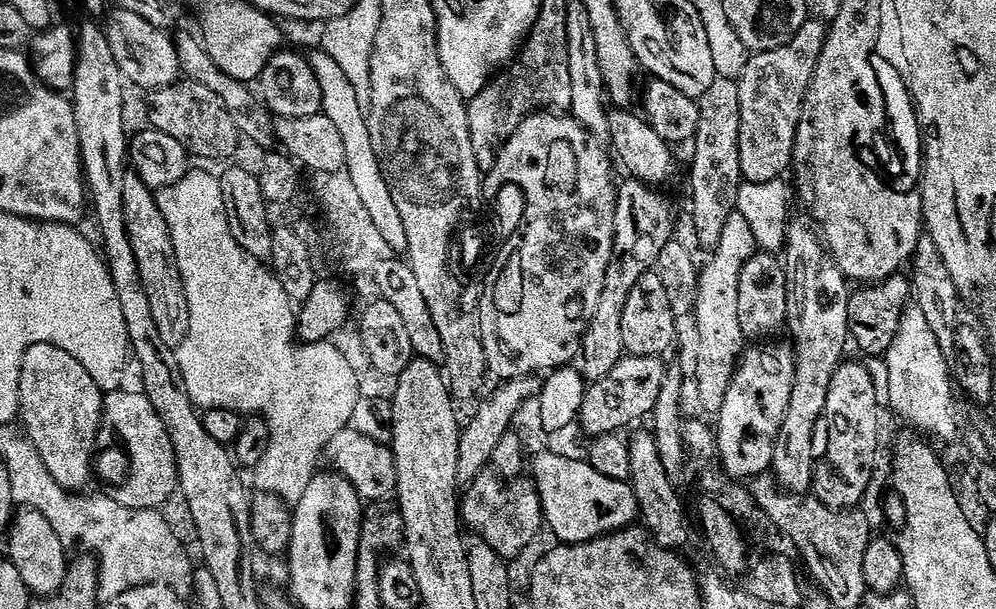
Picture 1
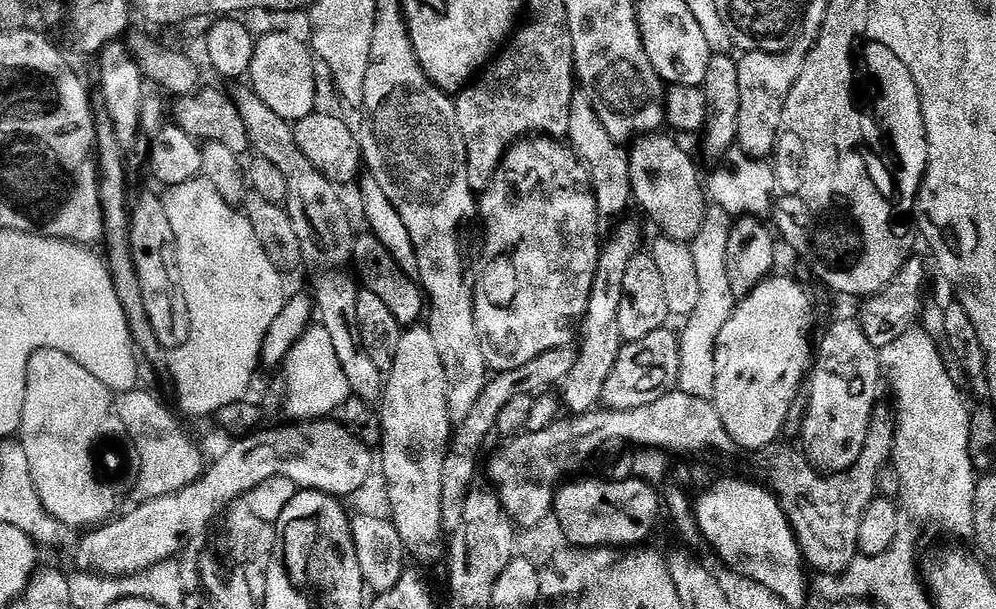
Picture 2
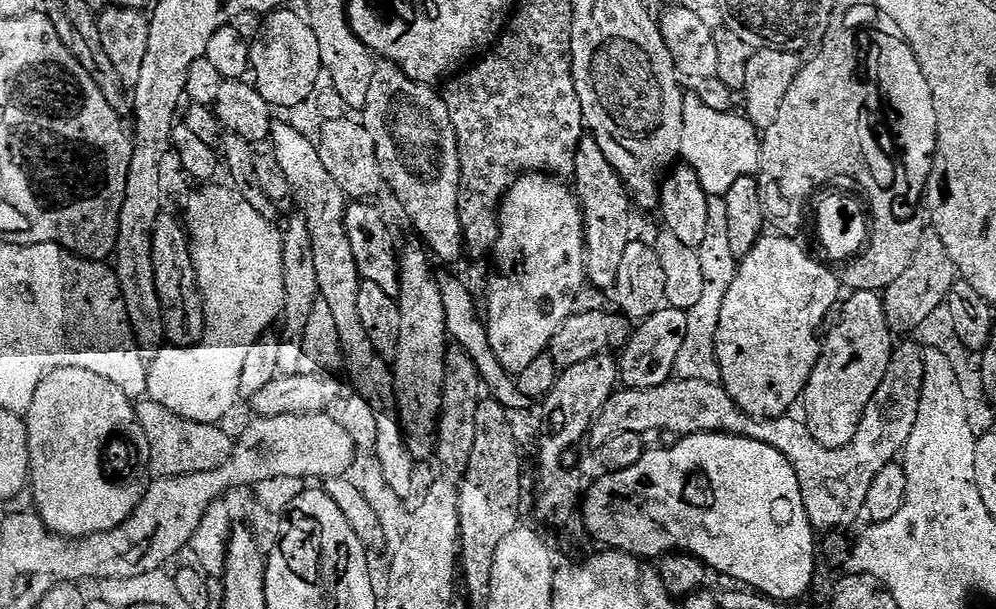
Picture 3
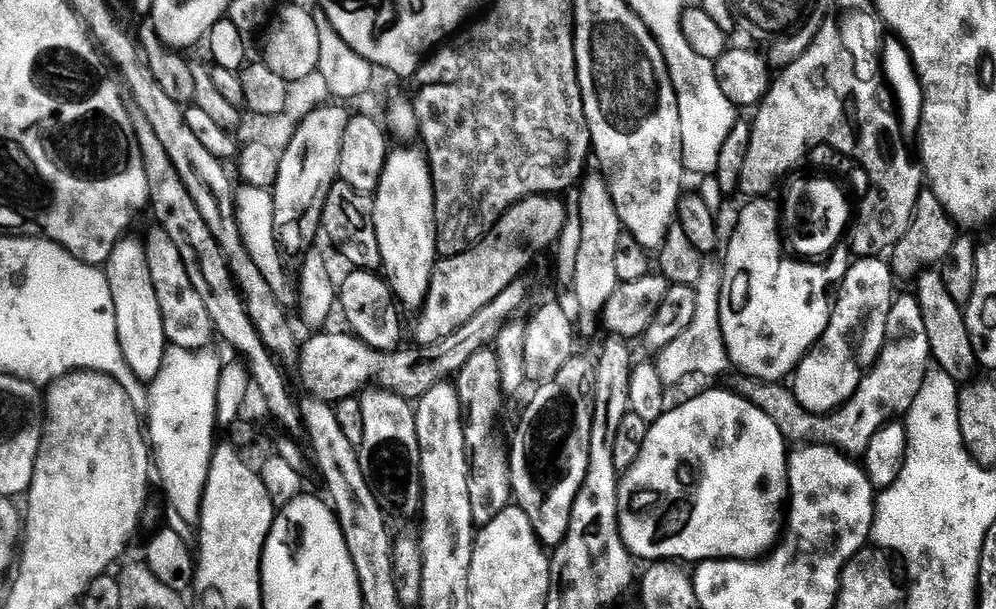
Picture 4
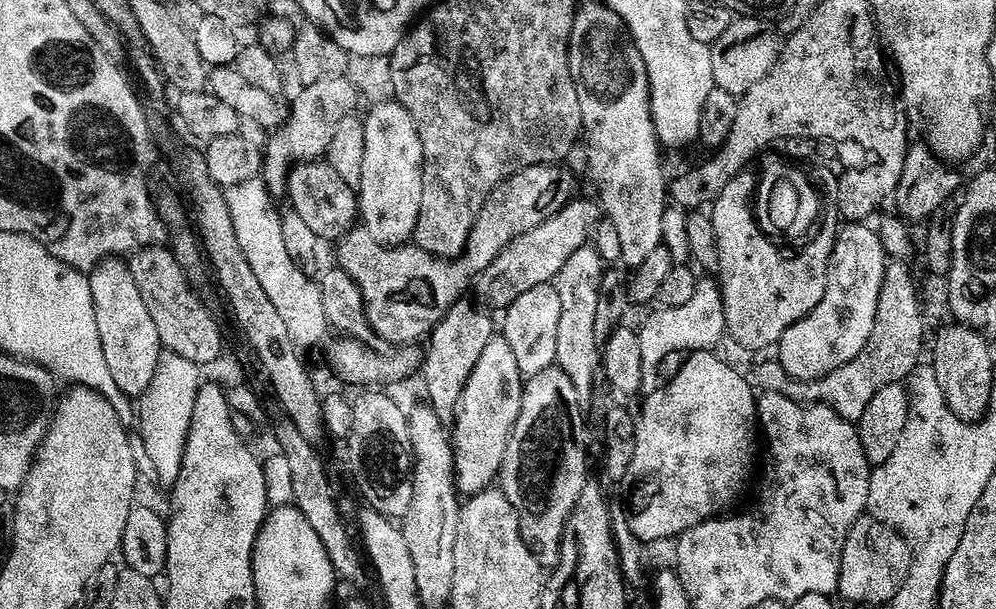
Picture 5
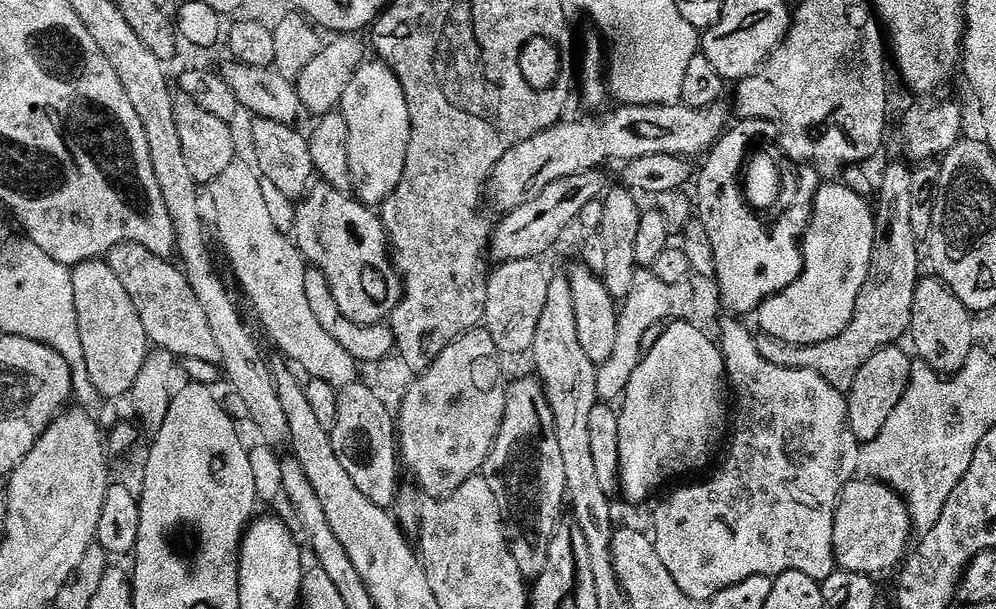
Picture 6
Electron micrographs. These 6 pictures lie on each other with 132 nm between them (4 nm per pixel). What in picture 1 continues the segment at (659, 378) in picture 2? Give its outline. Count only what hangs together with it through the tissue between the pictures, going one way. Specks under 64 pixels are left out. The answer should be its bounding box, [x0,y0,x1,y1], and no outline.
[578,355,666,437]

